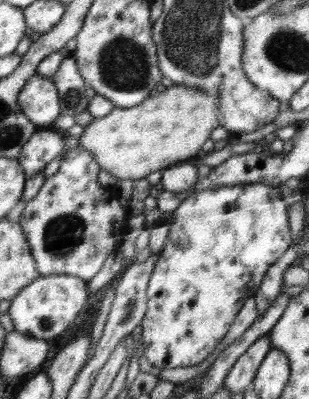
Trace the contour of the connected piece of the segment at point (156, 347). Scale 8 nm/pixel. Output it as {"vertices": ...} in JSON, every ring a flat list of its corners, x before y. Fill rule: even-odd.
{"vertices":[[263,183,245,184,235,186,225,186,215,189,199,190,190,193,174,211,169,219,170,229,165,248,159,253,155,270,150,275,150,280,146,289,146,314,141,321,141,338,143,338,143,355,145,359,159,369,175,369,175,367,191,367,199,365,211,352,221,343,221,340,227,335,231,325,234,323,238,311,243,303,254,297,256,291,261,285,264,275,271,268,275,261,288,251,292,244,290,226,288,223,288,206,281,198,281,187,273,187]]}

